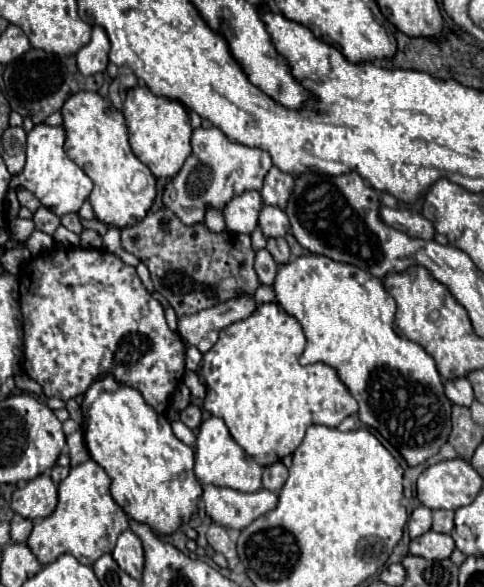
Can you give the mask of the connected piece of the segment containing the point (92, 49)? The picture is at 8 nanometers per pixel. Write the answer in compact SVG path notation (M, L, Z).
M96 25L92 29L92 39L86 47L82 47L76 53L78 69L82 75L94 75L94 73L104 73L108 65L108 51L110 51L110 41L106 31Z

